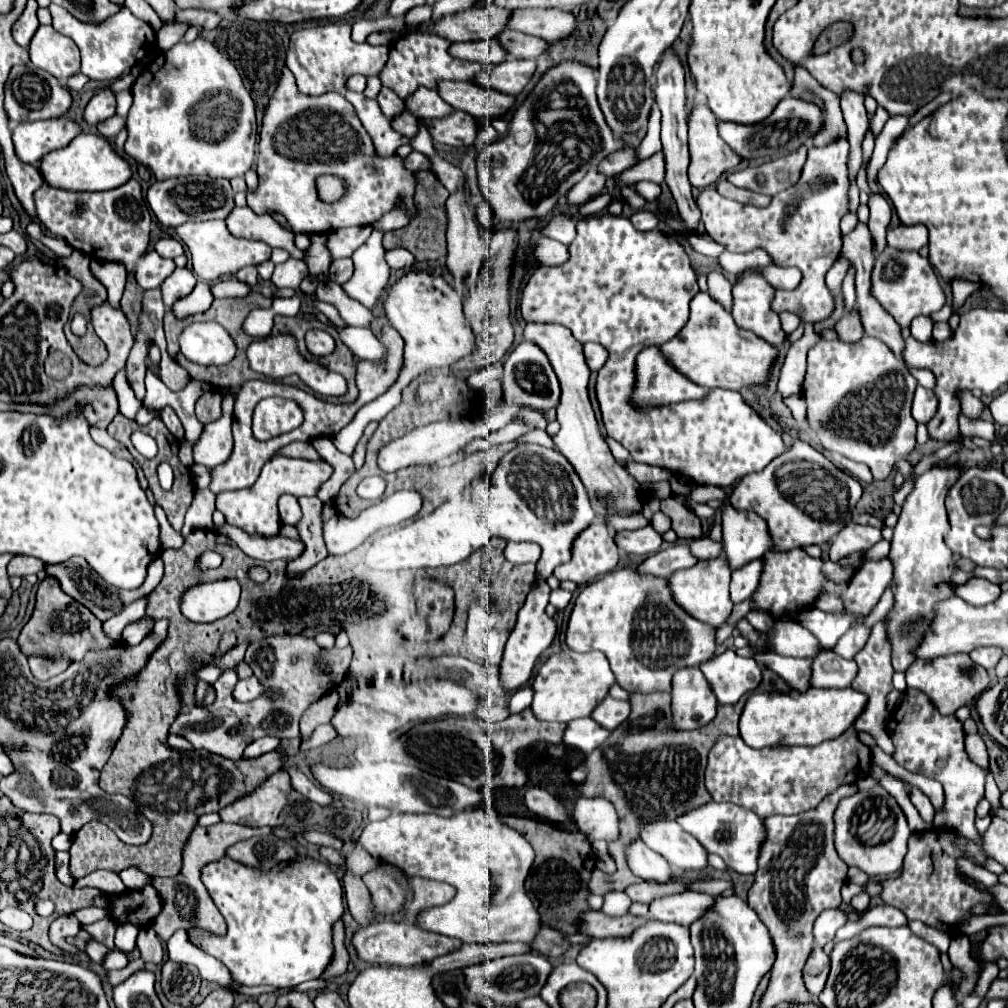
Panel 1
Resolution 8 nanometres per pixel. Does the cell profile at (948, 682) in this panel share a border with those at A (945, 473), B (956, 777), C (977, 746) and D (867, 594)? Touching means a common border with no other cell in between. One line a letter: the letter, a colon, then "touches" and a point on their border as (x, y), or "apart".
A: touches (909, 665)
B: touches (930, 701)
C: apart
D: apart

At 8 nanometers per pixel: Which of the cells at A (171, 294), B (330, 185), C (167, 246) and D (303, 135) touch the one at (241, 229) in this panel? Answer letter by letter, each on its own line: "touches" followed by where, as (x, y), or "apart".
A: apart
B: apart
C: apart
D: touches (256, 211)

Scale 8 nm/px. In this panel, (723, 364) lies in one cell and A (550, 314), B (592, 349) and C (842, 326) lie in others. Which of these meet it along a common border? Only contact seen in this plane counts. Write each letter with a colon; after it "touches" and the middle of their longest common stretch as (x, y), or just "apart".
A: touches (685, 322)
B: apart
C: apart

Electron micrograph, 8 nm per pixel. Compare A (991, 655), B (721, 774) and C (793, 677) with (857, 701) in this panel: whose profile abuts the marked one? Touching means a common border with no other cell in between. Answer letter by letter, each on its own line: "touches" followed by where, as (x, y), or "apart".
A: apart
B: touches (792, 745)
C: touches (799, 690)

